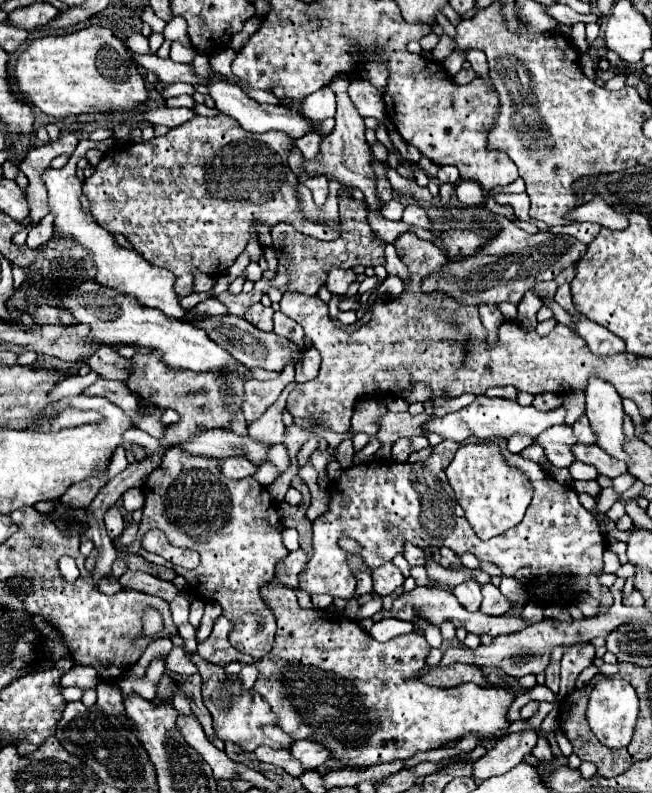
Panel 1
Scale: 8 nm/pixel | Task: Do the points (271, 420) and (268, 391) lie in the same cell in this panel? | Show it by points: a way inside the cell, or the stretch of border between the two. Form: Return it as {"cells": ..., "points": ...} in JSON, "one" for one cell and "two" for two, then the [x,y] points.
{"cells":"two","points":[[248,423],[258,420],[277,401],[277,398],[281,395],[281,392],[294,380]]}

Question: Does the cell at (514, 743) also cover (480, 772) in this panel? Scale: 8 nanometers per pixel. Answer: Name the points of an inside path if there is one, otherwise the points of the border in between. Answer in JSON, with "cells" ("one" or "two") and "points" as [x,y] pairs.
{"cells":"one","points":[[498,756]]}

